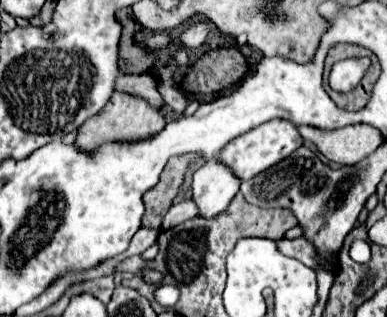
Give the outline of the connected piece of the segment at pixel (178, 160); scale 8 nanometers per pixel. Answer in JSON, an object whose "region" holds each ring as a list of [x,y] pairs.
{"region":[[[200,153],[172,157],[168,161],[168,165],[164,167],[164,171],[160,175],[158,185],[144,195],[146,213],[144,213],[142,227],[146,227],[146,229],[160,229],[162,227],[162,219],[168,213],[174,197],[178,195],[180,185],[184,183],[186,171],[190,169],[192,163],[198,163],[198,161],[202,161]]]}

